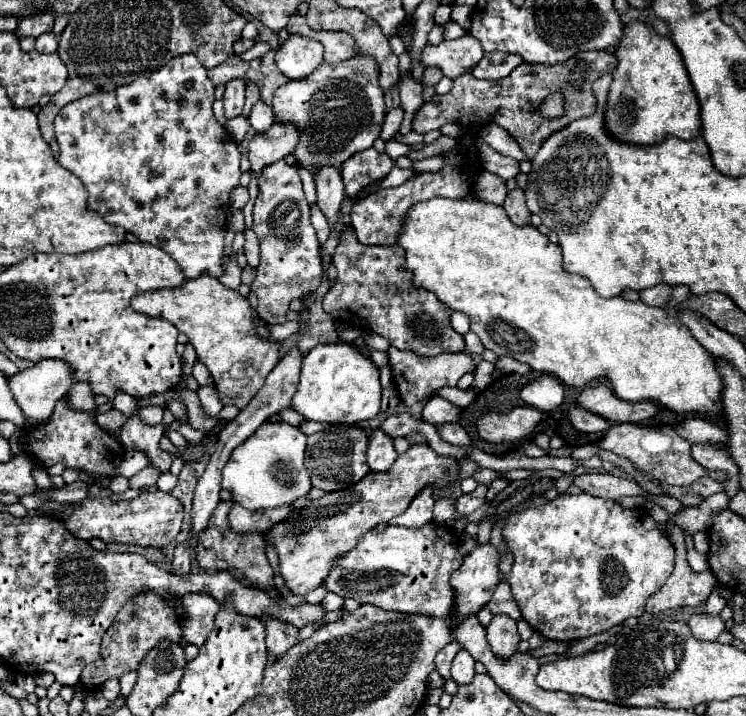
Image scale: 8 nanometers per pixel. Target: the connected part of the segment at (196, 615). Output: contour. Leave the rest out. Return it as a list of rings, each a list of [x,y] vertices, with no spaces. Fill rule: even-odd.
[[[194,592],[182,596],[182,604],[186,610],[186,620],[182,624],[182,636],[186,642],[200,646],[206,642],[210,628],[214,624],[214,616],[220,604],[208,592]]]

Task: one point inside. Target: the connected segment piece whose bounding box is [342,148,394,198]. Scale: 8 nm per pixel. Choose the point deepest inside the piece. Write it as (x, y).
(365, 167)

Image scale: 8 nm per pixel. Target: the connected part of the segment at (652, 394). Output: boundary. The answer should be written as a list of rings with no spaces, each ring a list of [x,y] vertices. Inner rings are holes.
[[[432,198],[428,202],[416,204],[410,210],[410,218],[406,218],[404,224],[404,232],[398,238],[398,244],[406,250],[406,266],[412,270],[414,274],[414,286],[424,288],[432,294],[438,296],[438,300],[442,304],[446,304],[452,310],[460,310],[466,312],[470,316],[470,330],[476,332],[484,344],[484,348],[492,350],[498,356],[512,356],[518,362],[526,362],[532,366],[532,370],[542,372],[542,374],[550,374],[554,378],[558,378],[560,382],[568,384],[568,386],[576,386],[582,388],[588,382],[596,380],[596,378],[608,378],[612,384],[614,394],[620,400],[628,400],[628,402],[642,402],[642,400],[650,400],[654,404],[660,404],[664,408],[668,408],[670,412],[676,414],[700,414],[700,416],[710,416],[710,418],[718,418],[724,410],[722,404],[722,378],[716,370],[714,364],[714,356],[692,336],[692,332],[674,316],[666,316],[666,312],[662,312],[662,308],[652,308],[646,306],[644,302],[628,302],[622,296],[616,298],[602,298],[600,294],[596,294],[596,290],[592,288],[590,280],[586,280],[584,276],[578,274],[570,274],[562,268],[562,250],[558,248],[558,244],[550,244],[548,238],[544,234],[540,234],[534,226],[514,226],[510,222],[510,218],[506,216],[502,206],[496,204],[488,204],[482,200],[450,200],[450,198]]]

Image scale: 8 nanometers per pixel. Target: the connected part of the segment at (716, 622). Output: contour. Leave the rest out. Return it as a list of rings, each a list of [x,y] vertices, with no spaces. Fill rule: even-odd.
[[[693,614],[688,622],[695,638],[703,641],[716,641],[726,629],[720,616],[709,617],[705,614]]]

